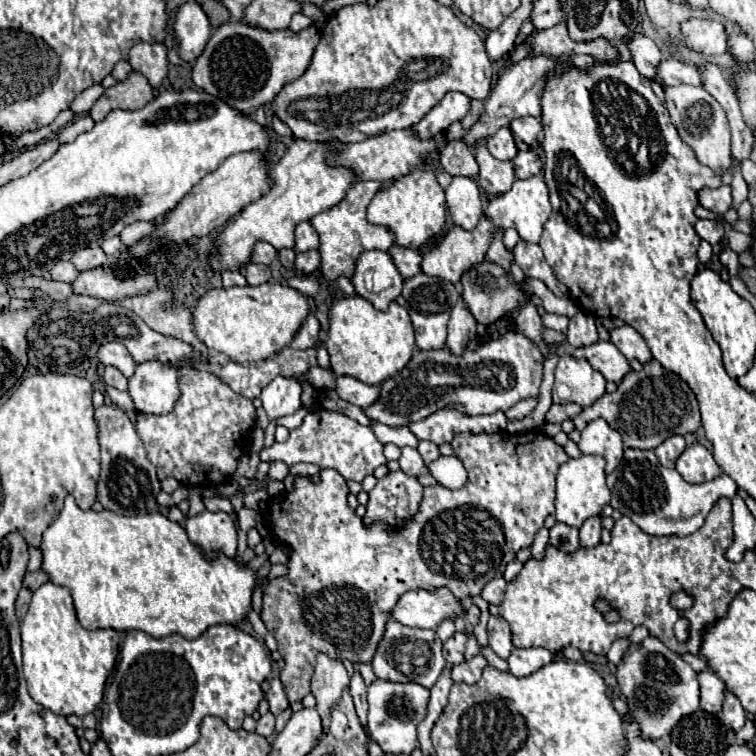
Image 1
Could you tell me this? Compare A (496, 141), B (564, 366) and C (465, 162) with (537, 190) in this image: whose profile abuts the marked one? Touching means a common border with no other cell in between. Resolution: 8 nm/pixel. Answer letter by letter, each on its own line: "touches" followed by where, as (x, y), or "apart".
A: apart
B: apart
C: apart

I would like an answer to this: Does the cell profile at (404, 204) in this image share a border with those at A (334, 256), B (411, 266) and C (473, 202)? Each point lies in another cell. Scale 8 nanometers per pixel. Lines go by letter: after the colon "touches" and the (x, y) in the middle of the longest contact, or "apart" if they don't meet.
A: touches (375, 223)
B: touches (407, 247)
C: touches (445, 199)

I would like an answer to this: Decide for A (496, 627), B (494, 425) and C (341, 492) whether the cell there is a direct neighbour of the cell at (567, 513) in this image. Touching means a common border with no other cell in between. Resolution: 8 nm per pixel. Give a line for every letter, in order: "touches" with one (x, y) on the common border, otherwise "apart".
A: apart
B: apart
C: touches (555, 486)

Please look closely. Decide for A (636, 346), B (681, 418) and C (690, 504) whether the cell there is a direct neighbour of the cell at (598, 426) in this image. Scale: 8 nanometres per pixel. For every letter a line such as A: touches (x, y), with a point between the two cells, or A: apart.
A: apart
B: touches (609, 426)
C: touches (618, 464)

